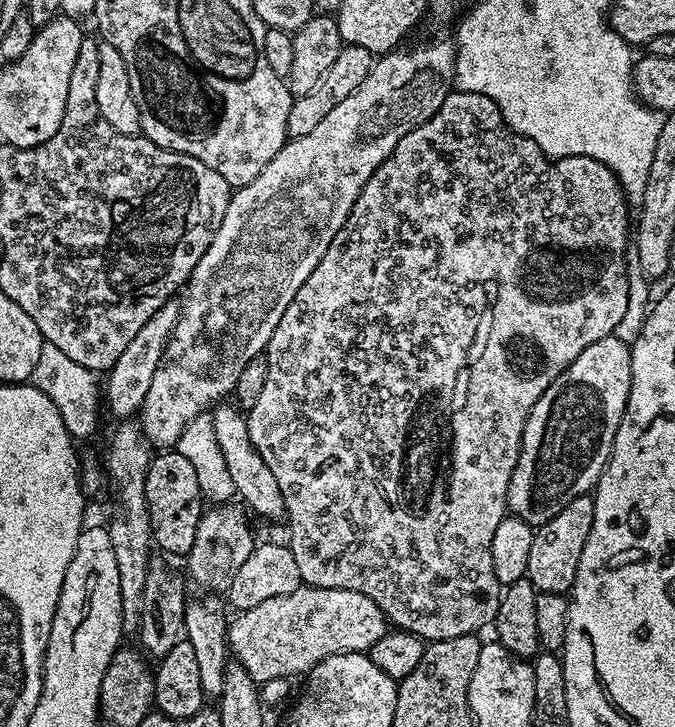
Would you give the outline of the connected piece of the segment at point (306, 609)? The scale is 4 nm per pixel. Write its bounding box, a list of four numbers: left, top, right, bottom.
[227,586,386,685]

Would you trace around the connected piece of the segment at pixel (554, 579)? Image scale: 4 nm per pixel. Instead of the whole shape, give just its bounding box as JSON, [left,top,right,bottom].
[526,495,594,594]

